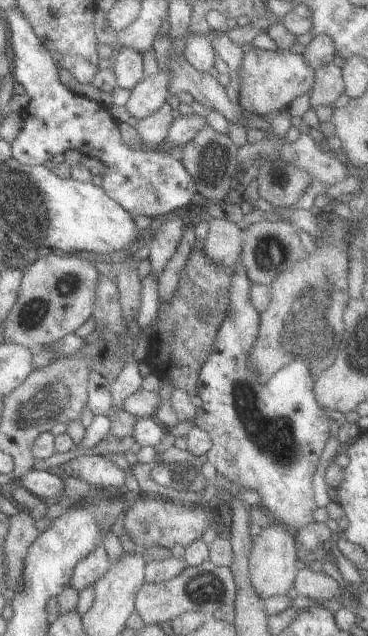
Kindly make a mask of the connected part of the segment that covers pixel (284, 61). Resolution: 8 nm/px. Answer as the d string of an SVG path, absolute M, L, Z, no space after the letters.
M252 48L243 53L236 76L238 104L246 112L261 116L285 110L292 99L309 93L314 80L314 69L305 65L301 54L293 54L281 48L277 48L276 51Z

